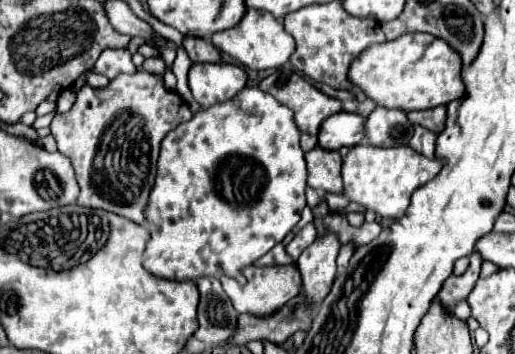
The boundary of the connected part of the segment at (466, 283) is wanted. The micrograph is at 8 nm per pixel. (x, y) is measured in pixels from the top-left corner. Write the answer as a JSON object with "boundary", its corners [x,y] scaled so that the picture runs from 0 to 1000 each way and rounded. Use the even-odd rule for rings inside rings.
{"boundary":[[[917,712],[913,723],[913,746],[909,746],[909,763],[897,774],[897,780],[874,780],[862,808],[858,808],[858,831],[850,831],[854,853],[874,876],[882,870],[885,853],[901,847],[913,819],[920,814],[924,791],[928,791],[928,774],[932,774],[932,757],[936,757],[936,723],[928,712]]]}

